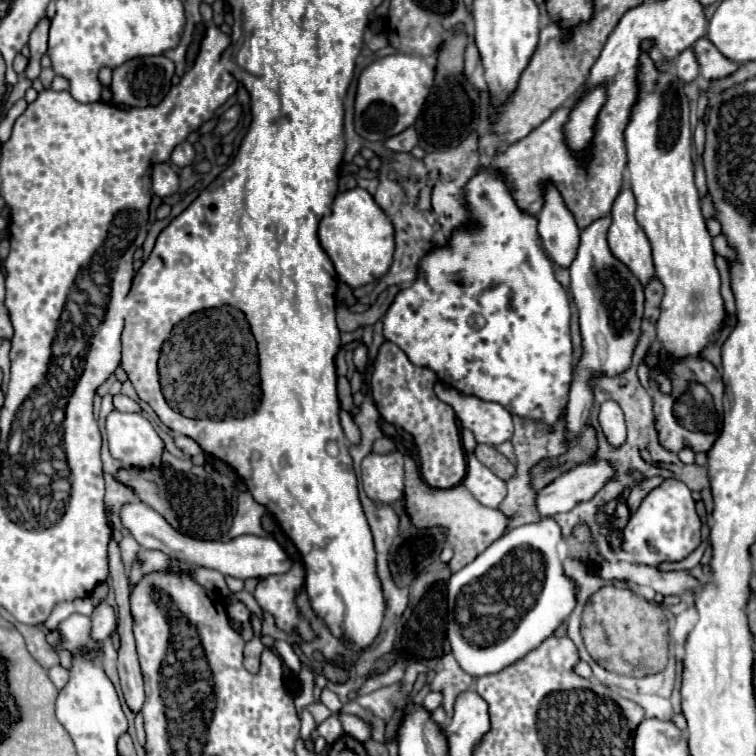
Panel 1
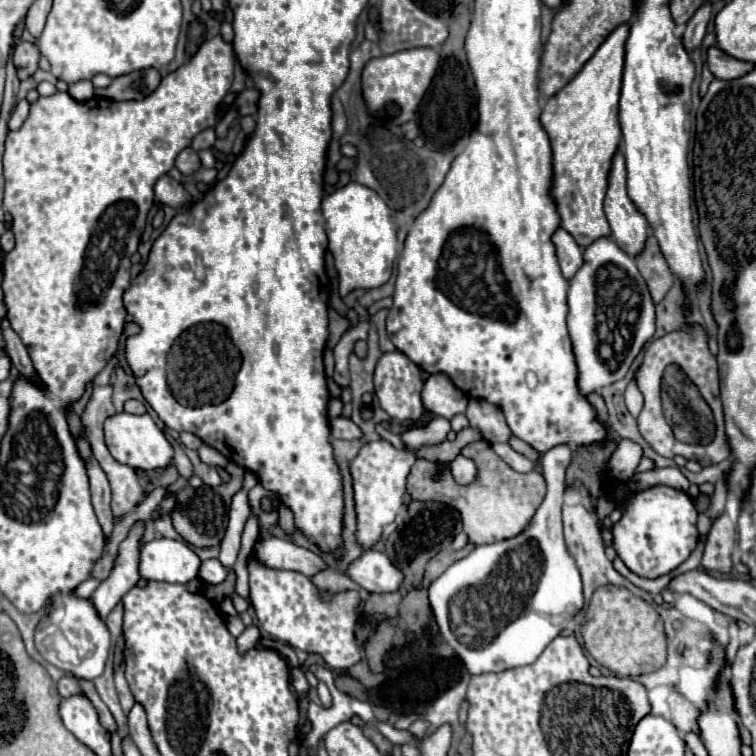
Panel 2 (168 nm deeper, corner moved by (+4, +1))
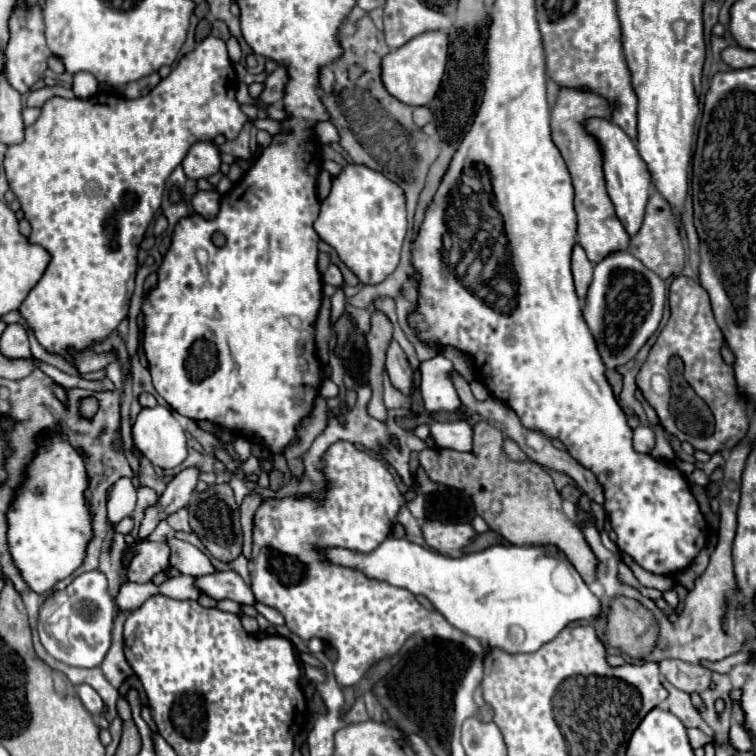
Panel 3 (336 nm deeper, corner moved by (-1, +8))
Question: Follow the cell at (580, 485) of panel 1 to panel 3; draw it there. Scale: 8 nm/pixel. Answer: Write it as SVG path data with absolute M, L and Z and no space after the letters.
M639 425L635 431L633 431L633 449L637 453L649 453L655 445L655 433L645 427L645 425Z

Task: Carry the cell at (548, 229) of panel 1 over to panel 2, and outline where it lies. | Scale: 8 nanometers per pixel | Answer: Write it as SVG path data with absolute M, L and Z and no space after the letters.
M558 230L554 234L554 246L556 246L556 256L562 268L562 274L566 280L572 280L572 274L576 274L576 270L584 264L584 250L574 242L574 238L566 232L566 230Z

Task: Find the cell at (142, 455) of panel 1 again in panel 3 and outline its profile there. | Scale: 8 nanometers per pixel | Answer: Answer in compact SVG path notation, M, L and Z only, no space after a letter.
M167 407L141 409L131 427L133 445L157 467L173 469L187 457L185 433Z

